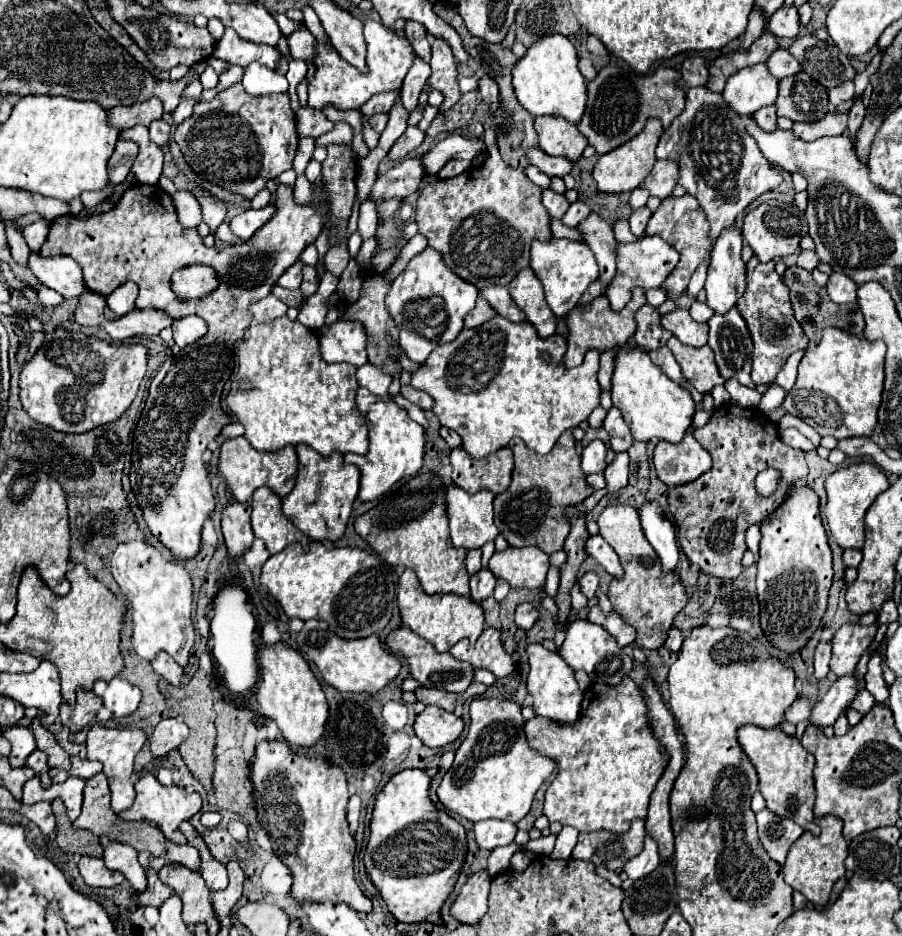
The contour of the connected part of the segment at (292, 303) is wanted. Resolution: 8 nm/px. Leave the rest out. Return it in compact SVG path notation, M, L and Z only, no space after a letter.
M274 285L274 287L272 287L272 295L278 297L278 299L280 299L282 303L286 303L288 307L300 307L300 301L302 301L302 291L300 291L300 289L298 289L298 291L286 291L286 289Z

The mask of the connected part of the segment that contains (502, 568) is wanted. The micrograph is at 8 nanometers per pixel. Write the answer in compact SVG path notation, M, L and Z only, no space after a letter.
M508 547L494 551L490 571L496 579L506 581L510 587L544 589L548 573L548 555L538 547Z

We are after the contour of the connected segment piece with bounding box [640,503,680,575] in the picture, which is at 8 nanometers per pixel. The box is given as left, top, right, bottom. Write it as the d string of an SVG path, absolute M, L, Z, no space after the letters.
M648 503L640 509L640 521L644 535L648 543L654 547L654 551L660 557L662 573L676 573L678 569L678 545L676 545L676 535L674 535L674 525L666 521L662 509L658 503Z

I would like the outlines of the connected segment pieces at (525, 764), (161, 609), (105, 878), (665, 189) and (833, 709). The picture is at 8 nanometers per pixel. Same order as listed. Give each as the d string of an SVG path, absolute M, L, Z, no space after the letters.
M476 697L470 703L470 727L468 735L462 741L462 745L456 751L454 763L450 771L442 777L436 795L444 809L450 815L460 815L472 823L482 821L482 819L504 819L518 823L532 807L532 799L540 785L546 781L546 777L554 771L556 763L538 751L530 749L522 731L522 715L520 715L520 705L508 699L482 699Z
M130 541L120 543L114 551L110 571L132 609L132 649L136 655L150 661L158 651L166 651L184 667L194 643L192 581L184 565L176 559L164 559L144 541Z
M80 857L78 869L80 869L80 875L84 877L86 885L90 885L90 887L114 887L124 881L124 877L118 871L110 871L104 867L102 859Z
M658 159L652 173L646 177L642 187L646 187L652 195L666 199L672 195L672 189L678 185L680 165L670 159Z
M856 673L838 677L832 683L832 687L828 689L828 693L814 705L812 715L810 715L812 725L816 725L816 727L834 725L834 721L842 715L842 711L856 697L856 691L858 691L858 675Z

